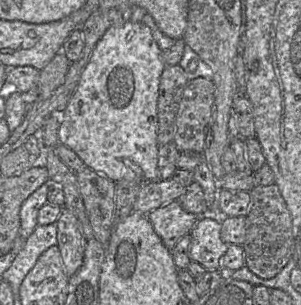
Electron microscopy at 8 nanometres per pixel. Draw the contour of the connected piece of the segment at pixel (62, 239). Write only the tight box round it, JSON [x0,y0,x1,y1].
[57,206,86,278]

